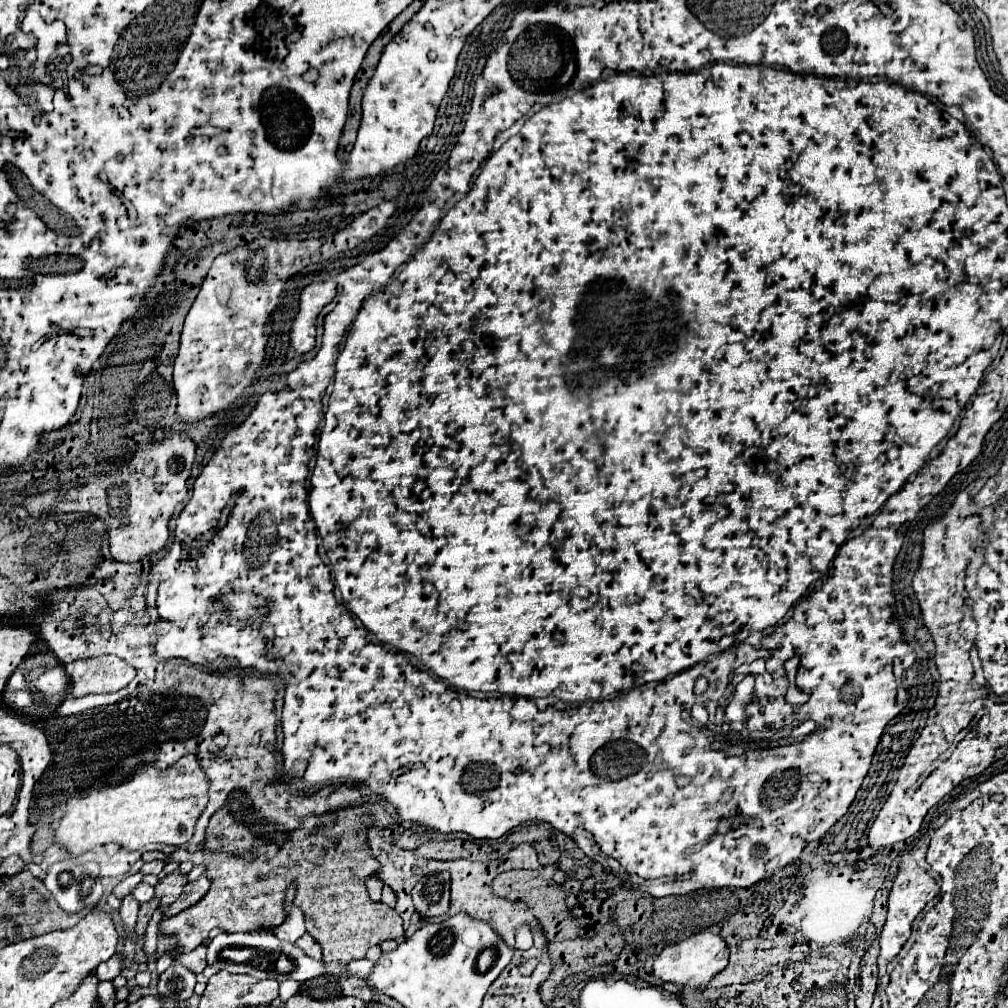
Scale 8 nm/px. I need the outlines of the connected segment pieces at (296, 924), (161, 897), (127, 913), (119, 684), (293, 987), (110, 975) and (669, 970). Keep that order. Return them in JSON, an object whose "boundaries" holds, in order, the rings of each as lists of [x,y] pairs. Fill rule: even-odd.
{"boundaries":[[[[290,882],[286,892],[284,892],[284,912],[286,912],[286,920],[272,928],[274,936],[280,940],[288,940],[288,942],[296,942],[300,936],[306,934],[304,928],[304,914],[298,906],[294,906],[294,896],[296,896],[296,882]]],[[[178,870],[168,874],[166,878],[162,878],[156,886],[154,886],[154,896],[158,898],[160,906],[168,906],[170,902],[174,902],[180,894],[182,894],[182,888],[186,884],[186,876],[180,874]]],[[[126,896],[122,900],[122,906],[120,906],[118,912],[120,912],[120,918],[122,918],[122,928],[126,932],[132,932],[134,924],[136,924],[136,916],[138,916],[138,902],[132,896]]],[[[106,656],[92,662],[74,662],[70,670],[74,698],[86,694],[110,694],[118,692],[134,678],[134,668],[116,656]]],[[[296,980],[280,982],[280,994],[278,994],[278,998],[280,998],[282,1002],[286,1002],[290,996],[294,996],[294,994],[298,992],[298,988],[300,988],[300,982],[296,982]]],[[[116,954],[116,956],[112,956],[110,960],[106,960],[104,964],[100,964],[98,968],[96,968],[96,972],[94,972],[94,976],[98,978],[98,980],[114,980],[118,974],[120,974],[120,956]]],[[[700,932],[696,936],[690,936],[678,944],[666,946],[662,954],[654,960],[654,978],[662,982],[672,982],[684,988],[704,988],[710,984],[710,980],[722,972],[728,964],[728,948],[726,942],[712,932]]]]}

